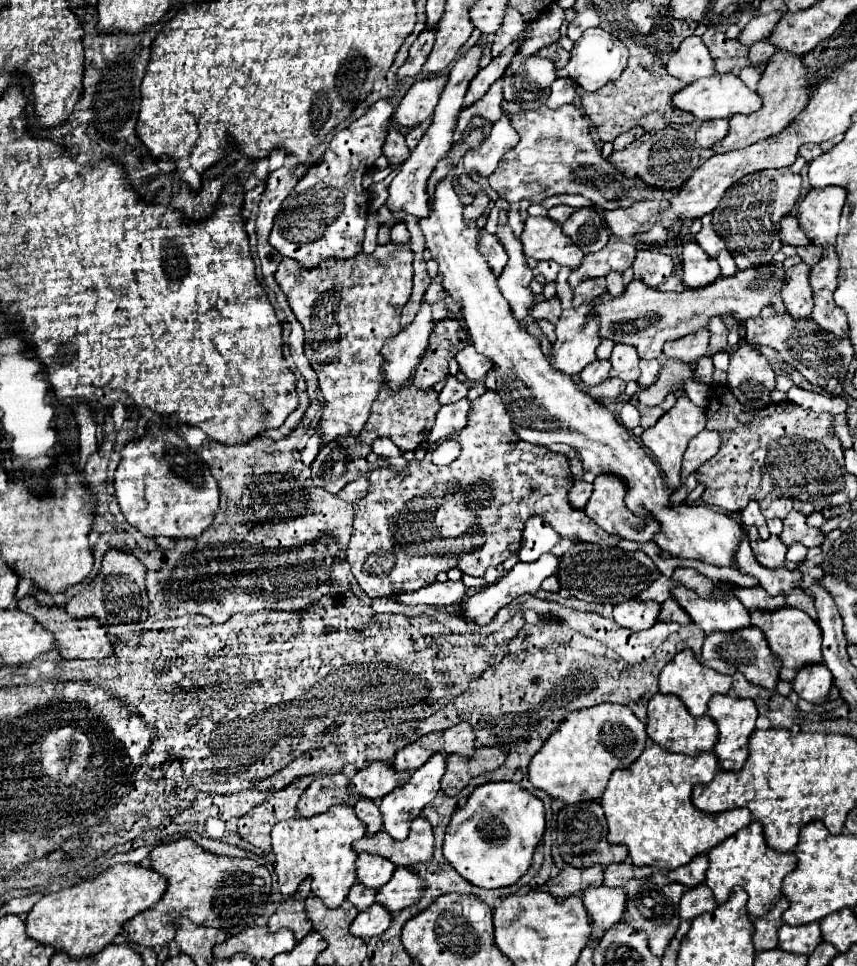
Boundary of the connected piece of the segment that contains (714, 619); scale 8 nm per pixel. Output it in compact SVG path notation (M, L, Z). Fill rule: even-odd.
M677 585L671 589L671 597L681 605L683 611L687 611L689 619L697 623L707 635L715 627L719 631L739 631L743 627L751 627L747 609L733 595L701 599L695 591Z

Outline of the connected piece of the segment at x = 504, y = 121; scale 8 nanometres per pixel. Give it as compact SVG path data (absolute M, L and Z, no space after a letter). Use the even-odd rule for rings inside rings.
M501 117L497 123L493 123L491 135L481 143L481 147L473 149L471 153L467 153L463 157L463 165L465 165L465 173L471 175L479 175L479 177L489 177L501 157L511 151L515 147L515 143L519 143L519 135L515 133L515 129L511 127L509 117Z

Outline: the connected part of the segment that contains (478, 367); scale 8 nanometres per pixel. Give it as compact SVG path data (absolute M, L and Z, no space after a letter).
M465 347L457 353L457 365L459 365L459 371L465 373L467 381L475 383L475 381L483 381L487 371L491 369L491 363L489 359L483 359L483 355L479 355L475 351L475 347Z

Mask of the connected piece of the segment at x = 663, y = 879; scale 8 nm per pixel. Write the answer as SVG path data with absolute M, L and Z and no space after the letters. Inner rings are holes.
M697 855L689 865L679 867L675 871L657 871L655 877L651 877L653 883L665 885L665 883L681 883L685 887L697 887L705 881L705 871L709 867L707 855Z

